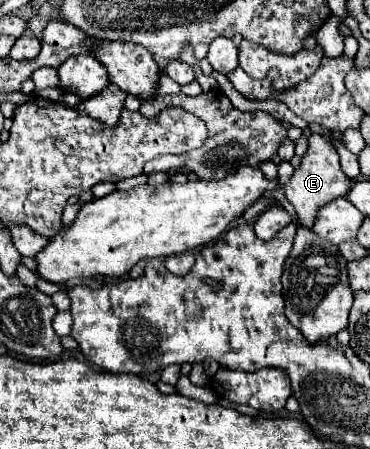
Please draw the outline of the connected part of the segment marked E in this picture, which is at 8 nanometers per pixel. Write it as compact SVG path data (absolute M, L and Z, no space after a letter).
M311 134L307 156L303 156L301 166L293 172L289 184L285 186L285 196L291 202L291 206L295 208L299 224L309 226L309 230L311 230L317 210L323 208L327 202L345 196L349 192L349 188L351 188L351 180L341 170L339 154L335 152L333 144L327 138L319 136L319 134Z

